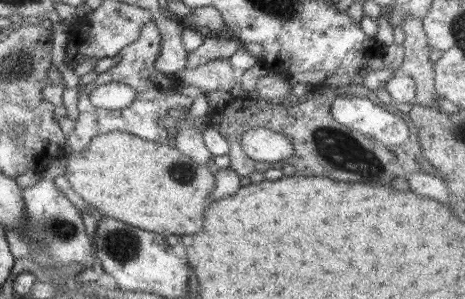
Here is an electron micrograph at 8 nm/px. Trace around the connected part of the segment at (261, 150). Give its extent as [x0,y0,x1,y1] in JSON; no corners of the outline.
[241,129,295,162]

